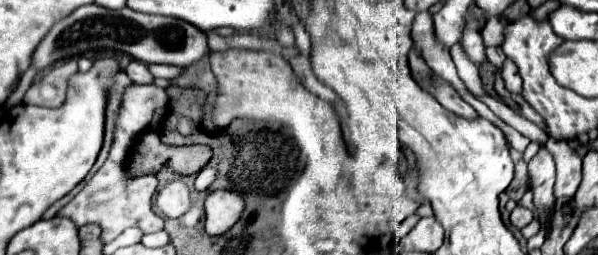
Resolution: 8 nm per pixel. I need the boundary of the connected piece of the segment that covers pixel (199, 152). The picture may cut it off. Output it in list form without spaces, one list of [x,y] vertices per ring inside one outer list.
[[[148,132],[138,140],[132,154],[136,162],[134,170],[128,170],[131,176],[144,176],[156,174],[162,166],[170,166],[178,174],[198,174],[210,158],[212,150],[208,146],[166,146],[156,132]]]

